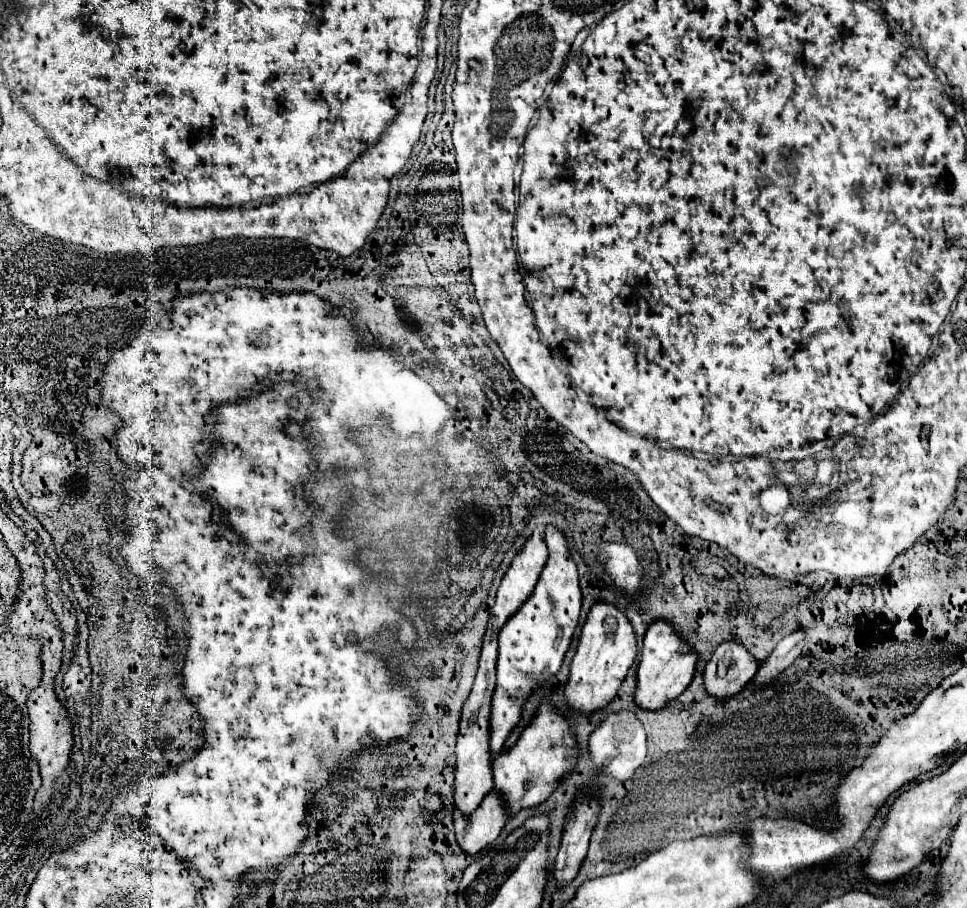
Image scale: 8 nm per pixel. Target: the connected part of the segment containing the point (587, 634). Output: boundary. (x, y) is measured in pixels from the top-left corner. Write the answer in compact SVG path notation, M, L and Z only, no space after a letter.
M594 604L582 628L576 654L572 658L570 678L564 684L566 704L574 712L580 712L584 718L590 718L598 710L606 708L614 700L634 658L636 658L636 638L628 618L612 604Z

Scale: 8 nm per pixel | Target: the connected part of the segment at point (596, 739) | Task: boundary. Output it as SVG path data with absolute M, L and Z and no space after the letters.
M618 712L606 718L590 736L588 742L592 766L602 766L602 776L626 782L646 760L646 734L640 720L632 712Z

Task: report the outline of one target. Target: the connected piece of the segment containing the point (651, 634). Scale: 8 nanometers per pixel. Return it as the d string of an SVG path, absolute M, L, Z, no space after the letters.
M654 622L646 632L642 658L636 672L636 692L634 692L636 706L646 712L654 712L662 710L662 706L676 700L690 684L696 670L696 660L698 660L696 652L674 634L670 624Z

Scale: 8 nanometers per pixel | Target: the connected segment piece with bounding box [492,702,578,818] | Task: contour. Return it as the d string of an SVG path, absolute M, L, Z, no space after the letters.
M542 702L536 718L522 732L520 740L492 760L494 792L502 798L508 818L514 818L520 810L542 804L560 786L560 778L564 778L568 770L574 770L576 756L576 738L572 736L568 722L556 714L554 706Z

